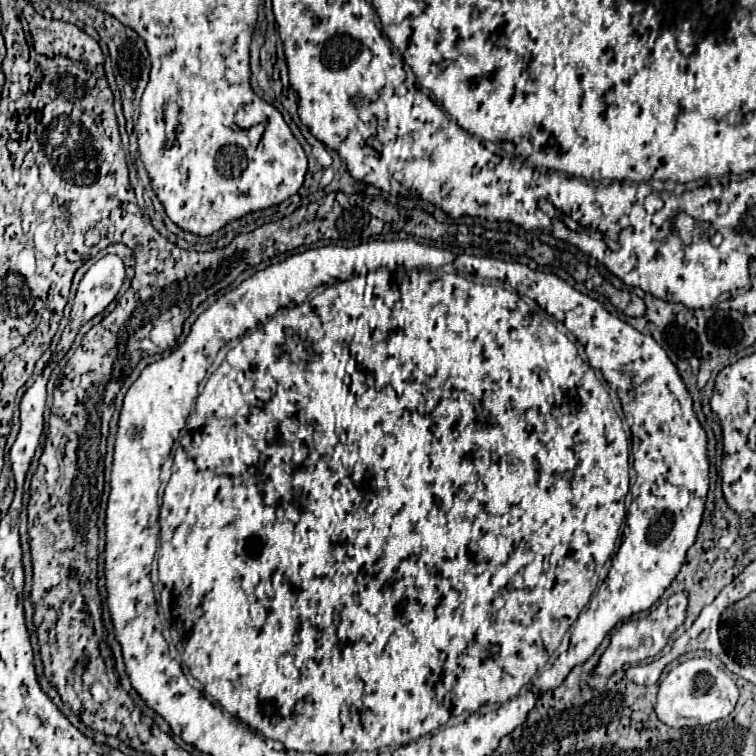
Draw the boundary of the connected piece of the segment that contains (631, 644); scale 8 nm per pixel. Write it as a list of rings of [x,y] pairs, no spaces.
[[[679,592],[679,594],[673,594],[667,602],[659,604],[657,610],[651,610],[645,618],[623,622],[613,632],[611,644],[605,650],[605,654],[601,656],[599,664],[593,668],[593,674],[601,674],[601,676],[607,678],[613,672],[621,670],[625,664],[631,664],[631,662],[639,662],[639,660],[657,656],[663,650],[663,646],[667,644],[669,636],[683,624],[683,620],[685,620],[685,608],[687,608],[687,594],[685,592]]]

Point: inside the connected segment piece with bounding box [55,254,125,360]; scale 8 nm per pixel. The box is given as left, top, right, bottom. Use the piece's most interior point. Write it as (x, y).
(100, 285)

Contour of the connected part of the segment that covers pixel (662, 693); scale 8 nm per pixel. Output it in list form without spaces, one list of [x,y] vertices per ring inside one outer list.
[[[691,658],[673,668],[659,684],[655,712],[657,718],[671,728],[693,728],[711,724],[729,716],[737,704],[737,684],[723,672],[723,668],[711,658]]]

